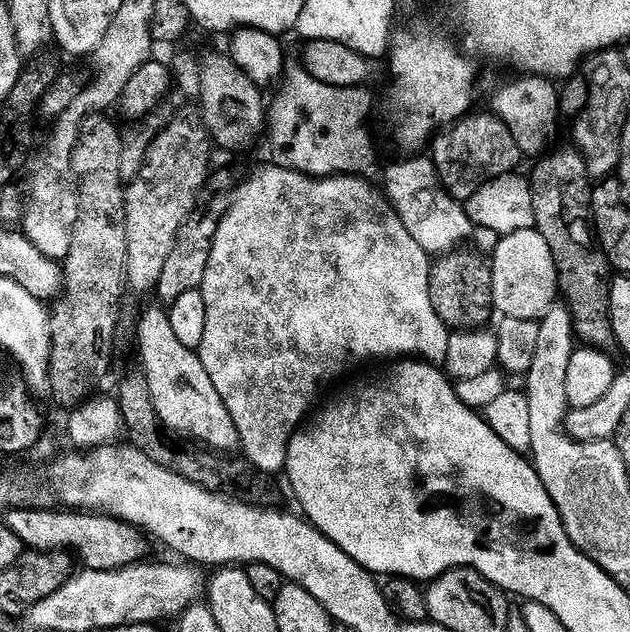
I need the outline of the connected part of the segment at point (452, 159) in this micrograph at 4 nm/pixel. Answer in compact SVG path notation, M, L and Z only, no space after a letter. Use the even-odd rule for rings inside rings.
M472 112L460 117L442 131L436 132L429 142L429 156L439 176L439 184L449 195L460 199L472 197L480 185L495 177L508 176L514 170L511 168L521 160L509 127L492 112L486 112Z

